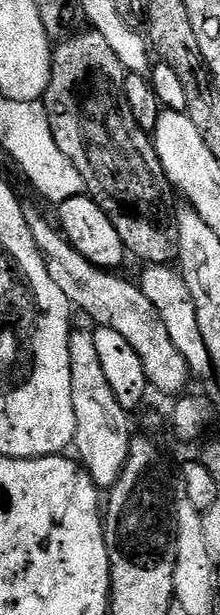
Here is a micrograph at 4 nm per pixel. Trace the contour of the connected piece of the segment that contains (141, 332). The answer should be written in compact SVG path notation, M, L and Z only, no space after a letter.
M27 207L25 213L28 226L32 230L32 238L44 258L44 266L48 266L48 275L52 282L56 282L56 286L60 286L71 306L77 311L79 308L88 319L95 320L93 323L97 327L117 330L132 345L132 350L136 350L140 363L144 365L146 383L153 391L155 388L158 392L185 393L186 383L191 383L192 380L190 368L184 362L184 354L180 354L180 350L176 350L176 345L172 343L168 326L164 326L156 306L148 302L141 287L135 281L133 284L132 281L118 276L122 274L98 268L88 262L84 254L77 252L61 231L53 223L50 225L36 209Z

